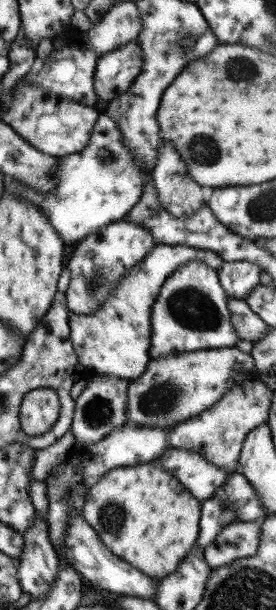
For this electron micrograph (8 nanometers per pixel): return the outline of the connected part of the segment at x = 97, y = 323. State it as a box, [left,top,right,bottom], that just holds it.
[69,244,224,379]

